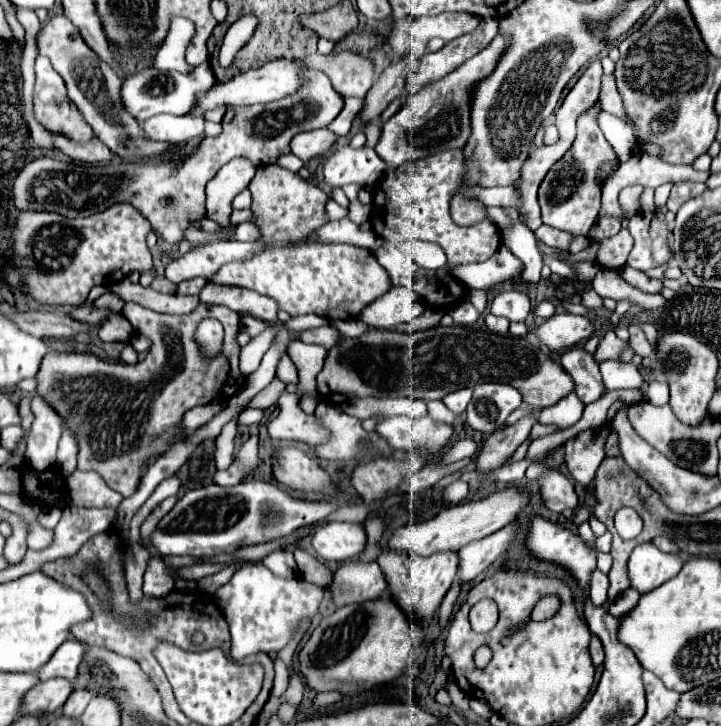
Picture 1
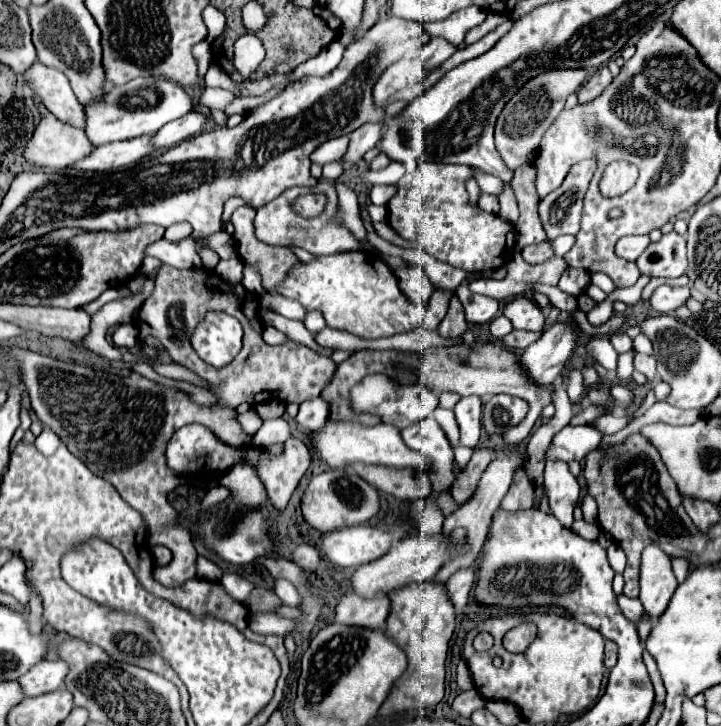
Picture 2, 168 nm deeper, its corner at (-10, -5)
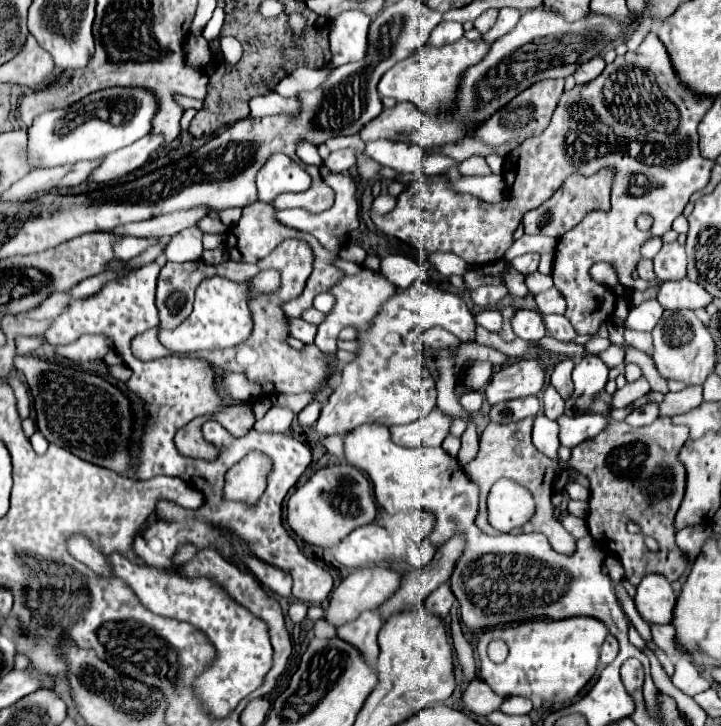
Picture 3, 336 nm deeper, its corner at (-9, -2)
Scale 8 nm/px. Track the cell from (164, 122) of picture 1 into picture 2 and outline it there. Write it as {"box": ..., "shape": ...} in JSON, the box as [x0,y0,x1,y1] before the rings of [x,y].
{"box":[73,134,157,172],"shape":[[[155,134],[137,136],[137,140],[123,140],[123,142],[111,142],[107,146],[99,146],[91,156],[83,158],[73,168],[105,172],[105,170],[121,168],[125,164],[135,164],[141,158],[157,152],[155,144],[151,144],[151,138],[155,138]]]}

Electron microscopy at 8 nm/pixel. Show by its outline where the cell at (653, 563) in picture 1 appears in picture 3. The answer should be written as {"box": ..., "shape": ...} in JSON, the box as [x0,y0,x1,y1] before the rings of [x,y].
{"box":[634,575,676,625],"shape":[[[646,575],[634,595],[634,605],[646,623],[668,625],[674,619],[676,597],[670,581],[660,575]]]}

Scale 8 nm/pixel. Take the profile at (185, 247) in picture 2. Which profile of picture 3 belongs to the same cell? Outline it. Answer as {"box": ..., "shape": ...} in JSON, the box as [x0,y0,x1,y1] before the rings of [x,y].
{"box":[114,237,154,261],"shape":[[[122,237],[114,243],[114,255],[120,257],[122,261],[128,261],[136,255],[140,255],[146,247],[154,245],[154,239],[138,239],[138,237]]]}

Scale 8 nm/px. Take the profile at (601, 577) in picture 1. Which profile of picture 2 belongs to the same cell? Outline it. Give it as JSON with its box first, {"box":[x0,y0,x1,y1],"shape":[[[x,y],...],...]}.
{"box":[617,594,643,622],"shape":[[[619,594],[617,596],[617,604],[619,604],[619,610],[631,620],[631,622],[639,622],[641,614],[643,614],[643,606],[639,600],[631,600],[627,598],[625,594]]]}

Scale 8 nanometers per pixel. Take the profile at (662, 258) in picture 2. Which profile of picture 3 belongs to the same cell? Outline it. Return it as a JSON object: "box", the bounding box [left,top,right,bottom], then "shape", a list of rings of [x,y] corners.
{"box":[654,241,686,281],"shape":[[[678,241],[664,245],[654,257],[654,271],[660,281],[676,281],[686,277],[686,251]]]}

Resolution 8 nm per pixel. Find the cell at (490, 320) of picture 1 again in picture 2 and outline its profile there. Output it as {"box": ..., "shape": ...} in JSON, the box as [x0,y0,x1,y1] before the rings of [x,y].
{"box":[491,314,513,338],"shape":[[[501,314],[501,316],[497,316],[497,318],[493,318],[491,320],[491,334],[495,336],[495,338],[503,338],[503,336],[507,336],[511,330],[513,330],[513,326],[509,324],[509,320]]]}

